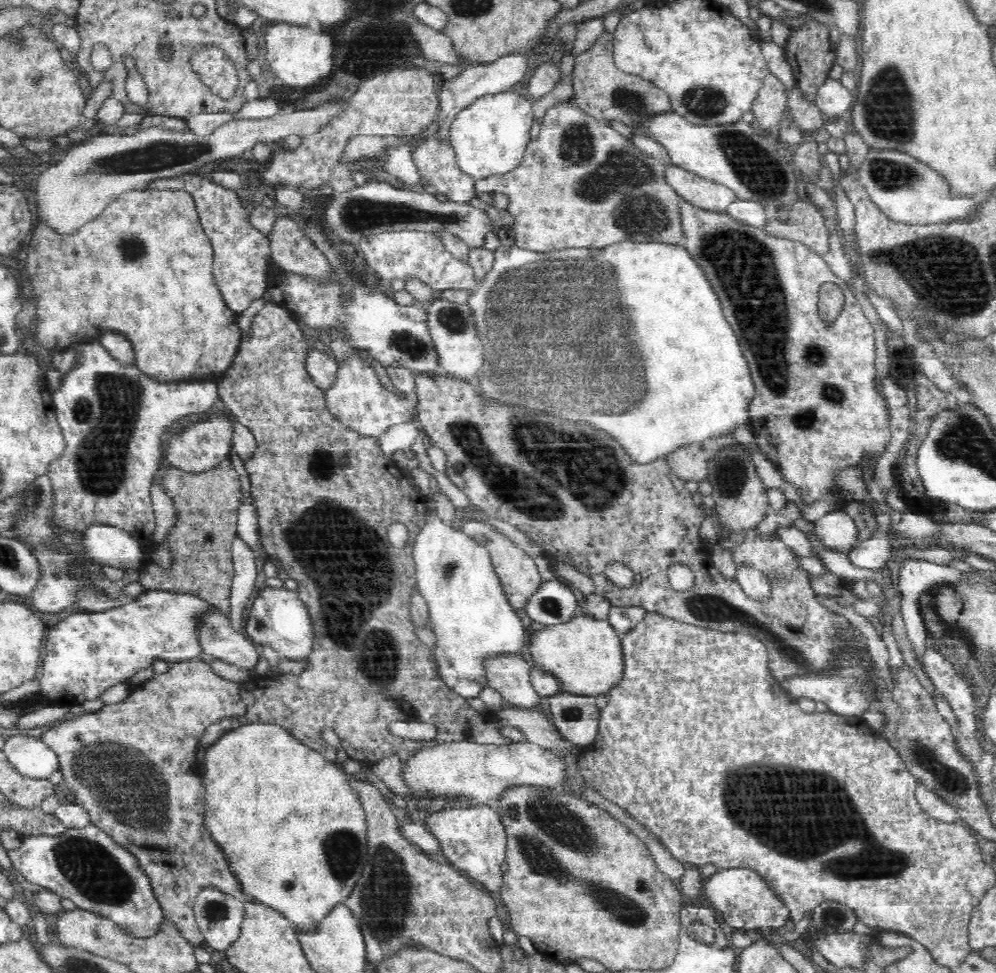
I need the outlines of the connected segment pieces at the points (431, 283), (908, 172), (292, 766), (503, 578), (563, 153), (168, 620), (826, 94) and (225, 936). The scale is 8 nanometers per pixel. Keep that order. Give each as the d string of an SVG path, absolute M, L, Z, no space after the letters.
M391 230L362 237L358 246L364 253L368 266L380 279L386 281L398 278L406 282L409 278L416 277L432 289L436 296L442 291L470 291L478 284L468 262L463 262L448 252L440 237L432 233L422 233L422 230Z
M870 149L858 169L858 179L866 194L890 220L902 224L927 225L960 221L979 204L979 198L949 194L948 183L928 166L904 152Z
M252 723L229 731L218 742L206 749L201 762L205 767L204 777L201 778L206 790L204 802L206 809L203 810L205 828L213 843L221 848L221 852L229 864L229 870L233 872L233 878L237 880L238 887L256 904L259 903L272 908L273 911L280 912L290 923L293 923L296 930L301 931L301 934L311 934L318 930L318 926L336 907L340 904L346 904L356 883L359 882L363 867L366 866L368 849L365 810L361 807L356 792L350 787L349 776L340 764L337 762L331 764L319 752L304 746L298 739L293 738L285 728L277 727L275 724Z
M463 519L457 523L457 527L460 531L464 532L468 536L475 537L484 548L488 549L491 553L491 562L494 566L494 571L503 586L504 594L508 599L508 602L512 605L514 610L522 610L527 603L530 602L530 598L543 586L545 582L540 577L540 572L535 566L533 558L530 557L524 550L517 547L506 535L493 529L490 524L484 524L484 522L478 522L470 519Z
M571 100L556 103L546 111L536 139L530 141L523 160L505 175L478 179L465 175L457 164L448 140L433 134L416 143L411 158L421 182L432 183L435 195L455 203L469 203L480 194L501 192L508 196L507 210L514 217L516 246L536 252L566 251L570 248L606 248L619 242L664 243L679 246L684 242L678 202L681 196L667 183L665 165L638 150L630 140L585 113Z
M152 591L143 593L136 601L106 612L76 612L47 631L46 656L42 657L38 678L40 691L36 695L40 693L48 699L48 706L82 705L86 700L99 698L110 686L126 682L138 670L152 666L157 659L170 662L198 659L203 652L199 627L213 610L213 605L196 595Z
M828 77L818 88L813 102L830 119L840 118L850 110L854 102L854 92L847 90L840 80Z
M214 886L206 887L197 894L193 910L198 928L205 938L204 944L208 944L218 951L226 951L239 938L245 910L244 904L235 897Z

